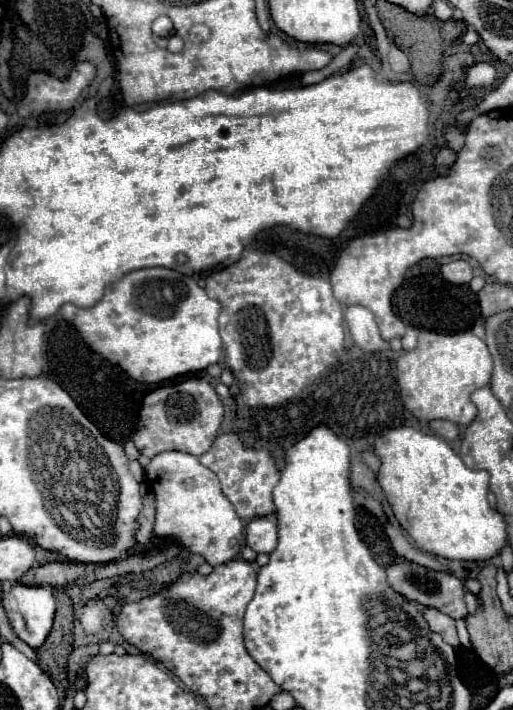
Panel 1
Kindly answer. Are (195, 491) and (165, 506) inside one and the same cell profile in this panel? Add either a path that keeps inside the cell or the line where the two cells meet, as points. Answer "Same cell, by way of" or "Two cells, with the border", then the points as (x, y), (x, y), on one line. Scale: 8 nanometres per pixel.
Same cell, by way of (180, 503)

